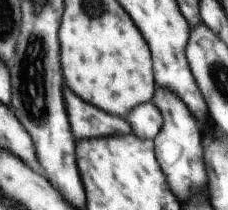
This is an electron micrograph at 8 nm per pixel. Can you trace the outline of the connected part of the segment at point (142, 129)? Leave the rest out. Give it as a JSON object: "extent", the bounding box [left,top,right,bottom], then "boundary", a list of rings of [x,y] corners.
{"extent":[124,102,163,140],"boundary":[[[154,102],[134,106],[124,119],[129,124],[131,133],[141,139],[152,140],[163,126],[163,117]]]}

